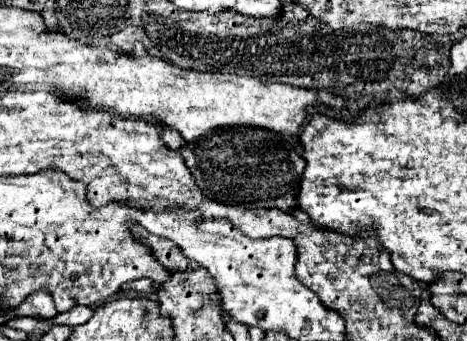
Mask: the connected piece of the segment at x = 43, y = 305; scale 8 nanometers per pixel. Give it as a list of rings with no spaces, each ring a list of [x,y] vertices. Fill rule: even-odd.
[[[44,289],[44,291],[36,291],[36,293],[32,293],[30,295],[32,297],[32,311],[26,311],[24,315],[28,315],[28,317],[42,317],[42,319],[50,319],[50,317],[54,317],[58,311],[56,311],[56,307],[54,307],[54,299],[52,299],[52,295]]]

